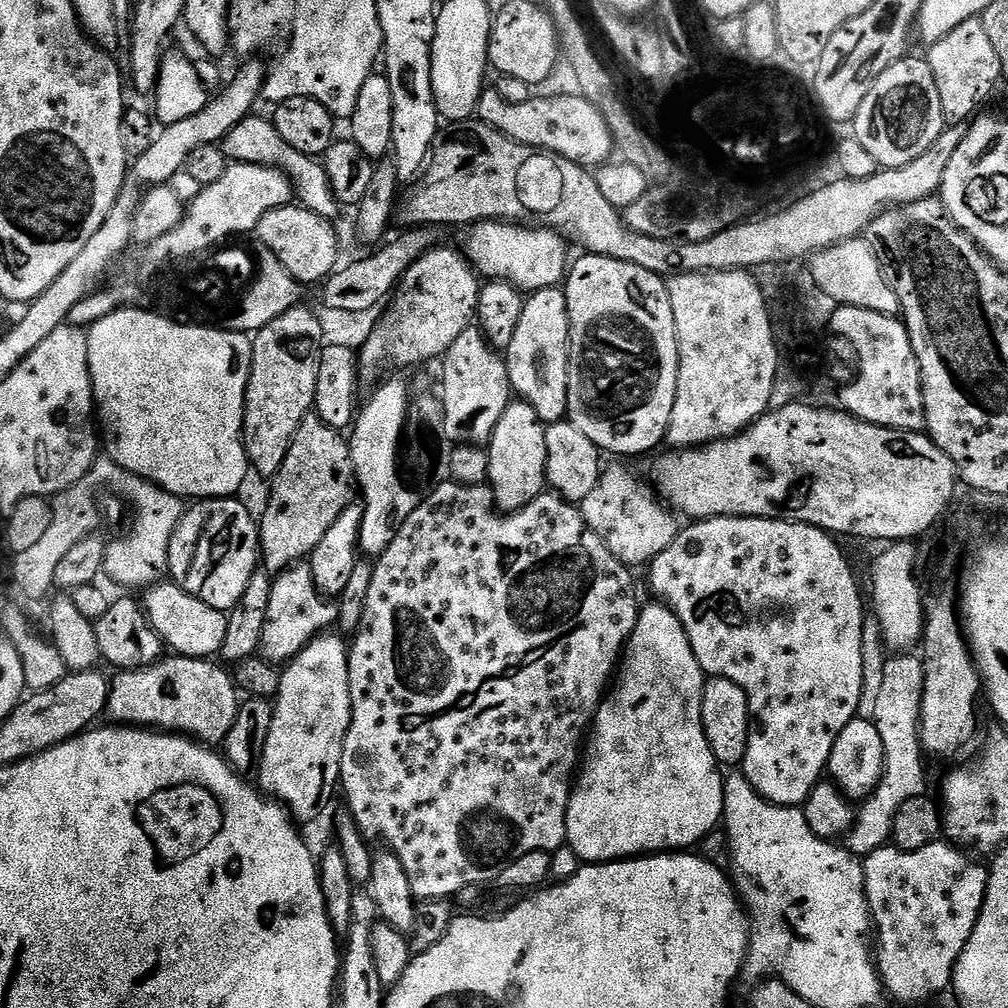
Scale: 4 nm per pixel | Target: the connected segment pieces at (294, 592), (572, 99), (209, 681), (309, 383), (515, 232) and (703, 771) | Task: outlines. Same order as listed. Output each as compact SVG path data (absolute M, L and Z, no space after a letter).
M301 562L288 568L279 573L272 582L270 606L266 606L259 655L272 665L283 666L317 636L327 633L337 623L338 618L337 605L329 597L323 596L318 586L314 586L311 567Z
M574 94L560 96L557 100L533 98L526 102L507 102L507 105L508 137L514 142L553 152L560 160L569 160L589 170L595 170L613 159L612 130L604 112L587 97Z
M168 654L145 668L126 668L110 680L106 716L113 725L135 726L145 730L159 730L165 734L187 736L205 746L220 746L234 726L242 700L236 697L238 687L227 667L208 658Z
M297 306L286 310L282 318L274 318L270 326L266 326L251 337L252 369L248 375L244 399L244 449L248 455L251 471L265 478L275 476L282 462L286 462L286 454L294 442L294 434L298 434L298 426L302 426L302 422L313 411L316 403L318 366L326 343L319 315L304 307Z
M479 221L469 232L464 253L485 279L504 280L528 294L557 287L565 279L568 244L565 237L553 229L531 228L505 221Z
M645 603L640 609L640 617L636 620L632 636L624 646L622 659L614 676L614 683L607 695L601 699L600 708L592 719L590 739L586 744L586 755L579 765L572 796L568 799L568 809L566 810L568 839L566 844L567 847L574 850L574 854L578 854L578 858L585 865L606 864L609 860L627 860L633 856L691 849L693 846L699 845L700 841L705 840L709 834L717 831L718 825L724 818L724 781L726 776L710 750L710 742L706 738L702 722L702 694L704 693L706 673L702 670L702 666L686 638L686 630L680 619L674 615L667 604L655 603L648 605Z

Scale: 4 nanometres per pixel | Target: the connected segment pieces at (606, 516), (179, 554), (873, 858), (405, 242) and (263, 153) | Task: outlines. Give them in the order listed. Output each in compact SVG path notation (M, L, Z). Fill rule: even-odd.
M612 463L616 464L610 465L609 468L607 465L601 471L598 486L594 486L594 490L590 490L590 494L586 494L586 498L579 501L578 507L581 514L584 515L584 521L590 526L590 530L594 530L594 534L598 534L598 538L602 538L602 542L608 547L610 554L614 554L614 558L618 558L629 566L651 565L655 556L665 552L676 541L677 534L682 531L682 524L679 524L681 521L678 519L677 513L661 503L651 487L640 488L639 478L624 465L627 463Z
M240 498L202 500L185 511L170 538L168 576L206 606L228 614L246 594L260 559L258 520Z
M941 838L930 846L922 846L922 850L902 850L895 846L885 846L874 850L869 856L863 857L864 866L864 889L866 890L866 902L868 903L868 913L872 915L874 925L874 959L876 971L880 974L880 982L885 993L888 992L900 1004L920 1004L923 1000L928 1000L931 996L936 996L939 992L944 992L953 987L952 976L956 973L956 963L974 930L974 926L980 917L980 911L984 905L984 895L988 889L988 868L980 865L965 849Z
M418 226L407 229L406 234L390 244L385 243L376 253L358 260L346 268L337 269L323 285L322 302L324 308L343 309L351 312L366 312L380 302L384 302L397 289L403 276L422 254L438 243L439 232L435 227ZM344 268L344 269L343 269Z
M259 114L248 116L242 122L238 122L234 130L230 130L230 134L222 141L222 147L229 161L278 169L292 181L295 199L303 207L319 216L335 217L338 201L330 186L330 178L326 174L323 163L315 156L307 156L294 150L294 146L290 146L290 142L286 142L282 134L278 134L271 119L264 117L263 120Z

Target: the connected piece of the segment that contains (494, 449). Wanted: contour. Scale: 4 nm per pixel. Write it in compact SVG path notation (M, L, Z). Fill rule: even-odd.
M517 399L509 404L502 422L494 430L491 440L486 445L489 458L487 483L496 495L496 506L501 513L519 512L534 498L546 492L546 425L534 414L534 406L525 400Z

